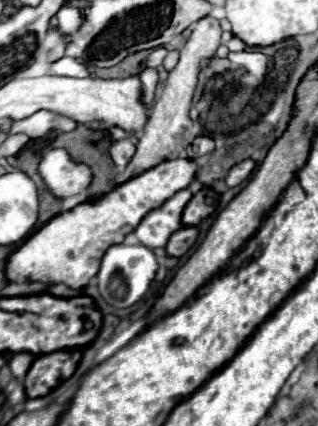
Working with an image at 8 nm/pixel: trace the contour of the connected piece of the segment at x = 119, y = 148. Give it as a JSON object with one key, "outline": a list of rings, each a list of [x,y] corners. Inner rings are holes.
{"outline":[[[125,138],[125,140],[119,140],[119,142],[115,142],[115,144],[111,146],[111,158],[113,158],[113,162],[115,162],[119,168],[125,168],[125,166],[131,162],[135,150],[137,150],[137,148],[135,148],[135,142],[129,140],[129,138]]]}

